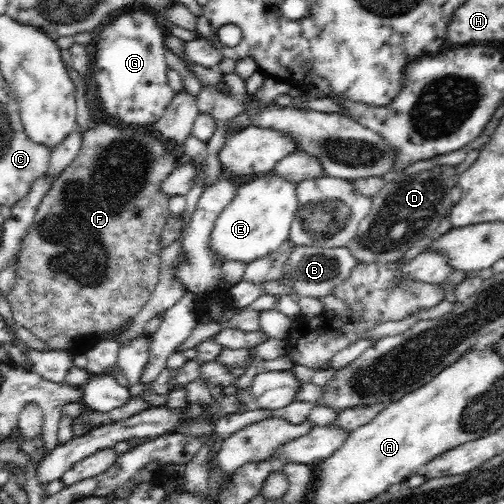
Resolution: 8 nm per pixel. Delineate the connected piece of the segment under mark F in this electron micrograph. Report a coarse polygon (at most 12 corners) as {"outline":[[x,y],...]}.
{"outline":[[93,122],[6,295],[80,352],[154,292],[180,152]]}

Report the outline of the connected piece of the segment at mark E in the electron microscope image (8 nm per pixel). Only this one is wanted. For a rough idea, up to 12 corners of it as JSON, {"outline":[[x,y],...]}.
{"outline":[[276,171],[240,186],[212,247],[250,261],[290,238],[298,187]]}

